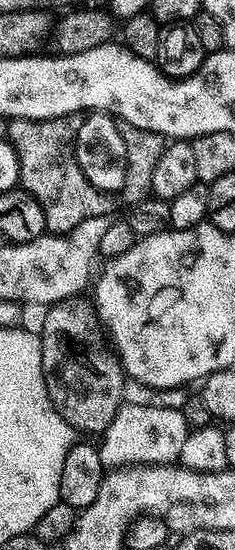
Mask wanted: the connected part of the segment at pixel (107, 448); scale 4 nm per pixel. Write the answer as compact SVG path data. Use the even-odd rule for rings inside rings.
M125 402L108 424L107 430L101 433L98 439L99 458L105 470L128 466L173 464L180 459L190 431L182 409L178 407Z

